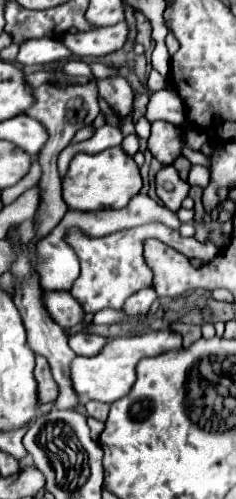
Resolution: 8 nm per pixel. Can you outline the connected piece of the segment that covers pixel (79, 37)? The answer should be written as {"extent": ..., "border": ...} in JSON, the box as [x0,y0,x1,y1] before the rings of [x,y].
{"extent":[61,22,127,58],"border":[[[119,22],[115,26],[107,26],[107,28],[95,28],[89,32],[77,32],[77,34],[65,34],[61,38],[61,42],[75,54],[81,58],[87,56],[103,56],[109,52],[115,52],[123,46],[127,36],[127,24]]]}

